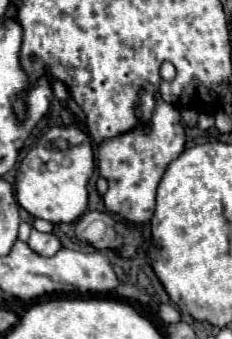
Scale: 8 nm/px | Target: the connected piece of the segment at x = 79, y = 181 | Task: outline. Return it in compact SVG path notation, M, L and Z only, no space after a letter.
M72 120L70 126L52 126L20 162L16 174L16 200L30 216L52 224L76 222L88 208L88 182L92 174L94 148L90 136L76 120Z

